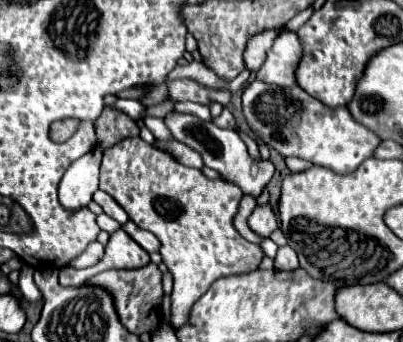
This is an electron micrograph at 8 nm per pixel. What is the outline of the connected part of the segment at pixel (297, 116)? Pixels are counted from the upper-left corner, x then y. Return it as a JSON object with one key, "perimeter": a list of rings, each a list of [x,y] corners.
{"perimeter":[[[261,81],[249,83],[245,87],[245,91],[243,91],[243,115],[249,121],[249,125],[253,127],[253,133],[265,145],[269,145],[271,149],[279,151],[283,157],[301,157],[301,159],[311,161],[313,165],[321,165],[321,167],[333,169],[335,173],[351,173],[351,171],[355,171],[365,159],[369,159],[373,155],[373,149],[381,141],[373,131],[369,131],[367,127],[357,123],[347,107],[329,109],[321,101],[317,101],[315,97],[305,93],[299,85],[281,89],[281,87],[275,87],[275,85],[261,83]]]}

